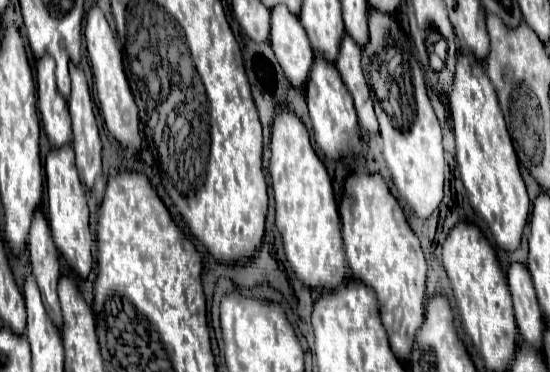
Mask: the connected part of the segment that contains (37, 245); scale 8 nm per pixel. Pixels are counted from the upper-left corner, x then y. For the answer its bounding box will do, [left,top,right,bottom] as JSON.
[28,210,62,328]

